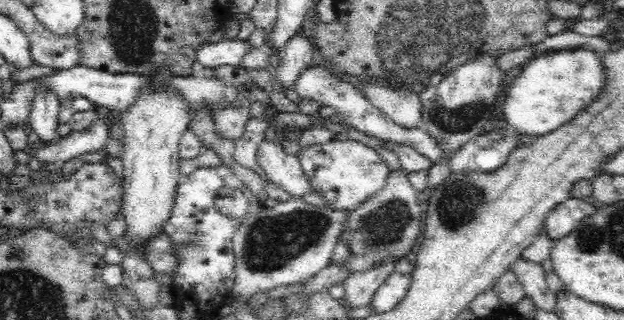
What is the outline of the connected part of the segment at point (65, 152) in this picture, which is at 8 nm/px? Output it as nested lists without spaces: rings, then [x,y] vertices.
[[[98,107],[92,124],[86,130],[72,131],[55,143],[45,144],[44,148],[38,148],[31,154],[37,157],[40,164],[48,166],[59,160],[65,163],[80,154],[102,149],[108,136],[105,118],[110,111],[107,108]]]

